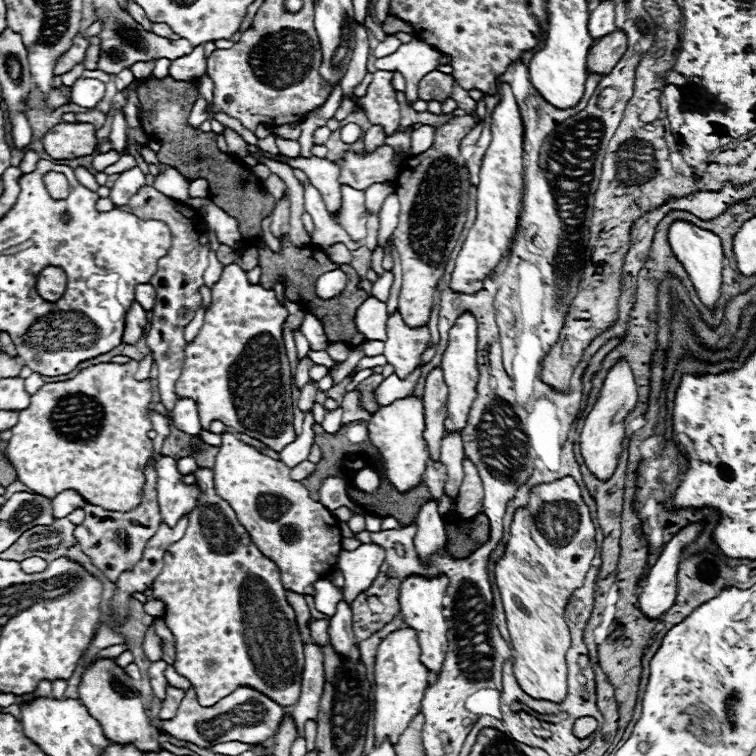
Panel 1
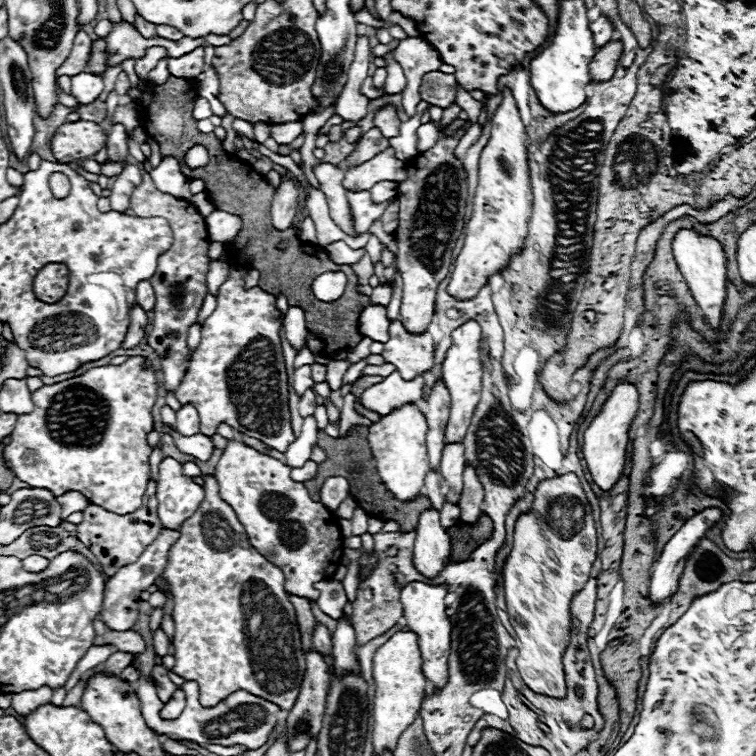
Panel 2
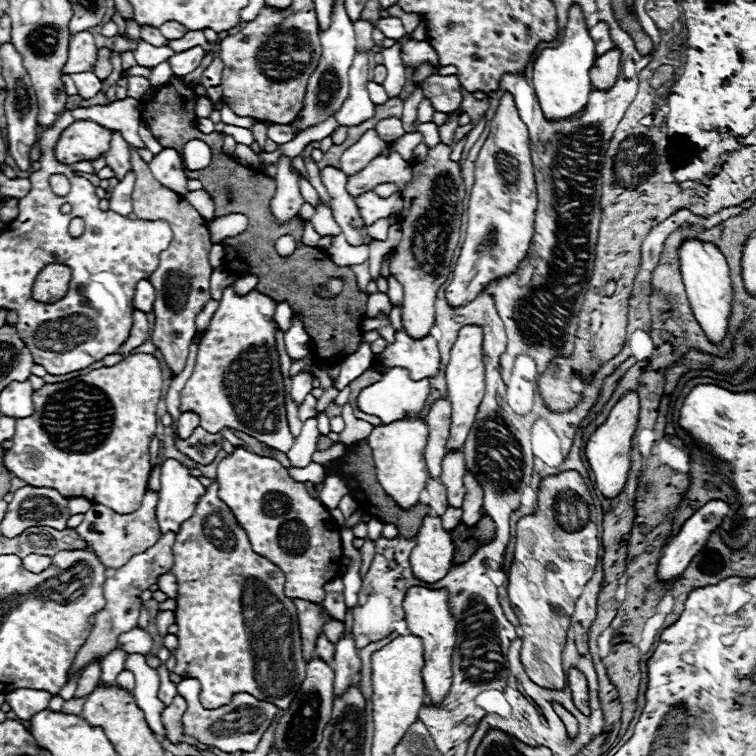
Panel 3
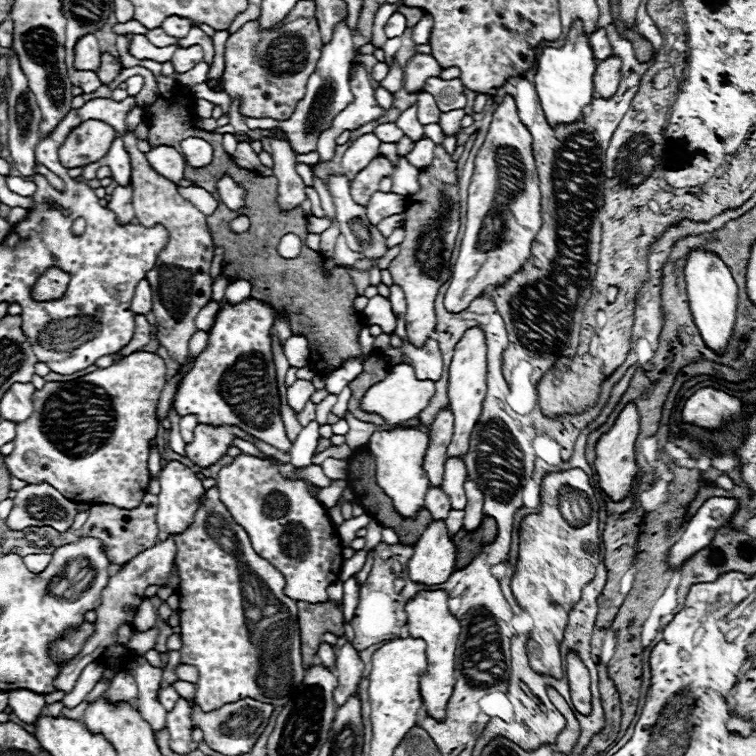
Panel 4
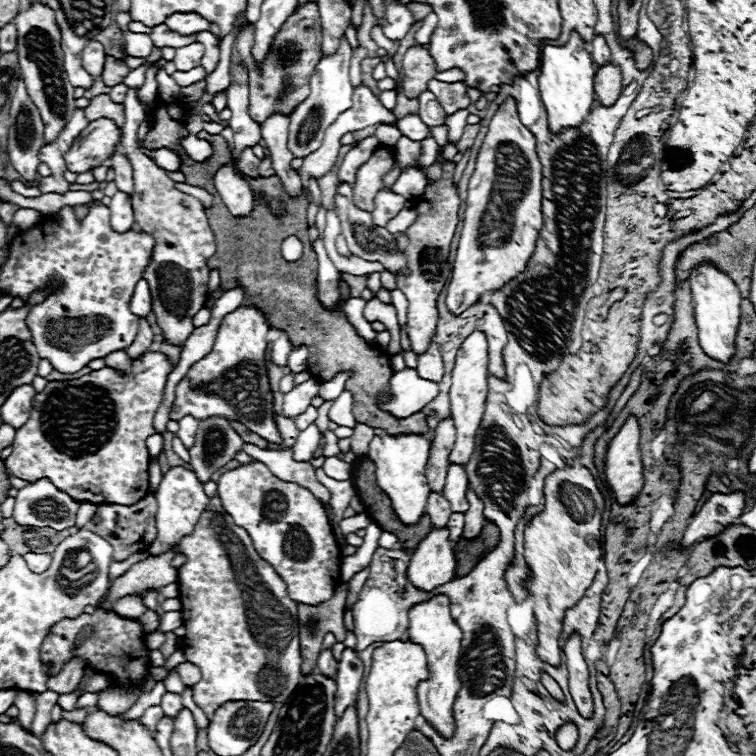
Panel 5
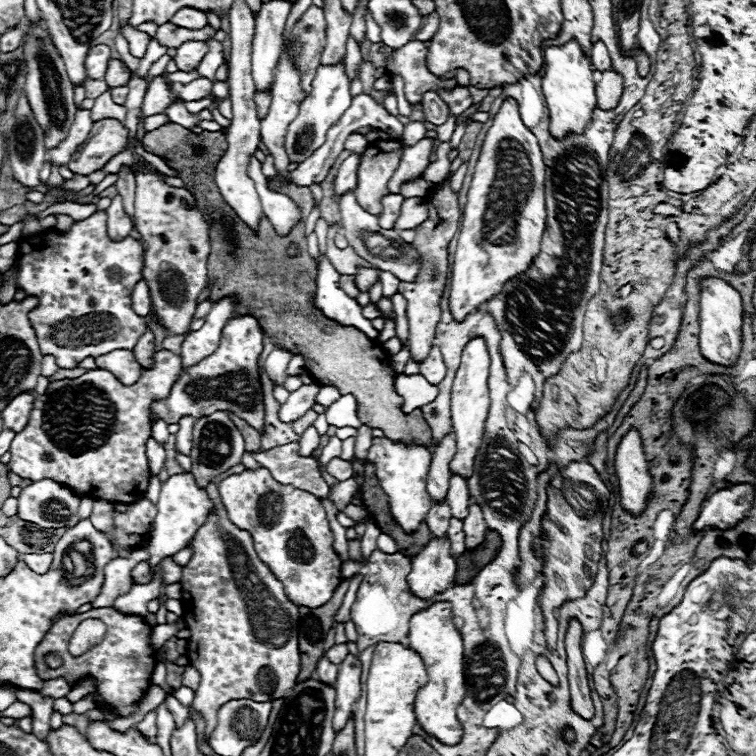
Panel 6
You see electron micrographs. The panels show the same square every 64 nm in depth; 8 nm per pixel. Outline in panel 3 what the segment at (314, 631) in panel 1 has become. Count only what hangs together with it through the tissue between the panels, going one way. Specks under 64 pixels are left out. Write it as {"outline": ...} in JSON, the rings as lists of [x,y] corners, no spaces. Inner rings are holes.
{"outline":[[[320,632],[320,636],[316,638],[316,656],[328,664],[334,658],[334,644],[324,636],[324,632]]]}

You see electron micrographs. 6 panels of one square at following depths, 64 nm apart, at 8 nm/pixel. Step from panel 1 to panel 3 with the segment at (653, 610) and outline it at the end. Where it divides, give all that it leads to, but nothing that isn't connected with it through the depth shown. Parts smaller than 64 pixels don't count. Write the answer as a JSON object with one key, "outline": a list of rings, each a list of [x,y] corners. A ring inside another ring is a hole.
{"outline":[[[712,500],[696,510],[694,516],[690,516],[682,524],[680,532],[664,546],[662,558],[658,562],[658,580],[674,582],[676,578],[680,578],[696,552],[706,544],[710,532],[720,526],[722,518],[728,512],[730,508],[722,500]]]}

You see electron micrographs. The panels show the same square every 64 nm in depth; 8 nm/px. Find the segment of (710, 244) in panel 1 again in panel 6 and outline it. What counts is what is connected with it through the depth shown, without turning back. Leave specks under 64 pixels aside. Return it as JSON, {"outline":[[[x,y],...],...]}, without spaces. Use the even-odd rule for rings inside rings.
{"outline":[[[704,278],[700,290],[700,352],[706,360],[722,366],[732,366],[740,356],[742,346],[742,298],[736,288],[720,278]]]}

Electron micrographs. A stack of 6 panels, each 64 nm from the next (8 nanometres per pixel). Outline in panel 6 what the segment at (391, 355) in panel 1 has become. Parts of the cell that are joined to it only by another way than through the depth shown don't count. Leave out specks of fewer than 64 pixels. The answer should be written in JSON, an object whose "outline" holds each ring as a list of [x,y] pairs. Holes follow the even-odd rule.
{"outline":[[[438,346],[430,348],[430,354],[420,362],[420,374],[430,382],[430,384],[438,384],[444,376],[446,376],[446,366],[440,354]]]}

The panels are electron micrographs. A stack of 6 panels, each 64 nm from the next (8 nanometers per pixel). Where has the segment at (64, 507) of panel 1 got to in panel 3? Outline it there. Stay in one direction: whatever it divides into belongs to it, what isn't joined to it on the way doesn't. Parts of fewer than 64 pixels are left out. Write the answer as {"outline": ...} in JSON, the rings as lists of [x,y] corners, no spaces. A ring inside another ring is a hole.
{"outline":[[[72,496],[72,498],[66,498],[66,500],[68,500],[68,512],[72,512],[72,514],[84,514],[92,506],[92,502],[84,500],[82,496]]]}

